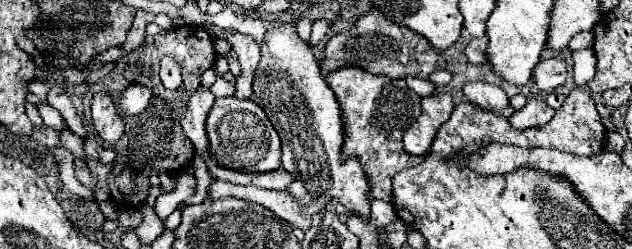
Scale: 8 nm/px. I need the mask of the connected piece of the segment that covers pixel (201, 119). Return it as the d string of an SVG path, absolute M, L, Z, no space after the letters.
M199 86L187 100L187 110L181 118L181 128L185 136L193 142L195 150L201 152L207 158L207 134L205 134L205 120L207 112L211 110L211 104L215 102L215 96L209 88Z

